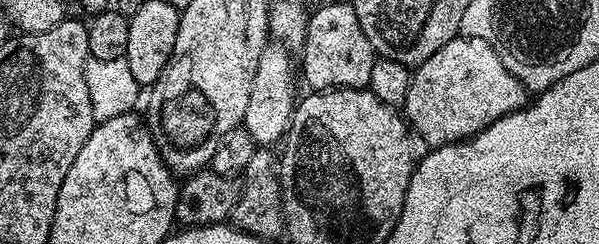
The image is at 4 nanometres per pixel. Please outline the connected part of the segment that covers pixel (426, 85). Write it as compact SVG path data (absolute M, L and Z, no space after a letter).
M465 37L450 39L446 47L438 47L430 59L415 66L412 82L404 100L402 109L406 120L413 130L416 129L429 141L429 146L447 145L453 141L463 141L480 132L482 126L497 121L506 113L524 108L526 90L524 84L504 66L501 50L489 39Z

